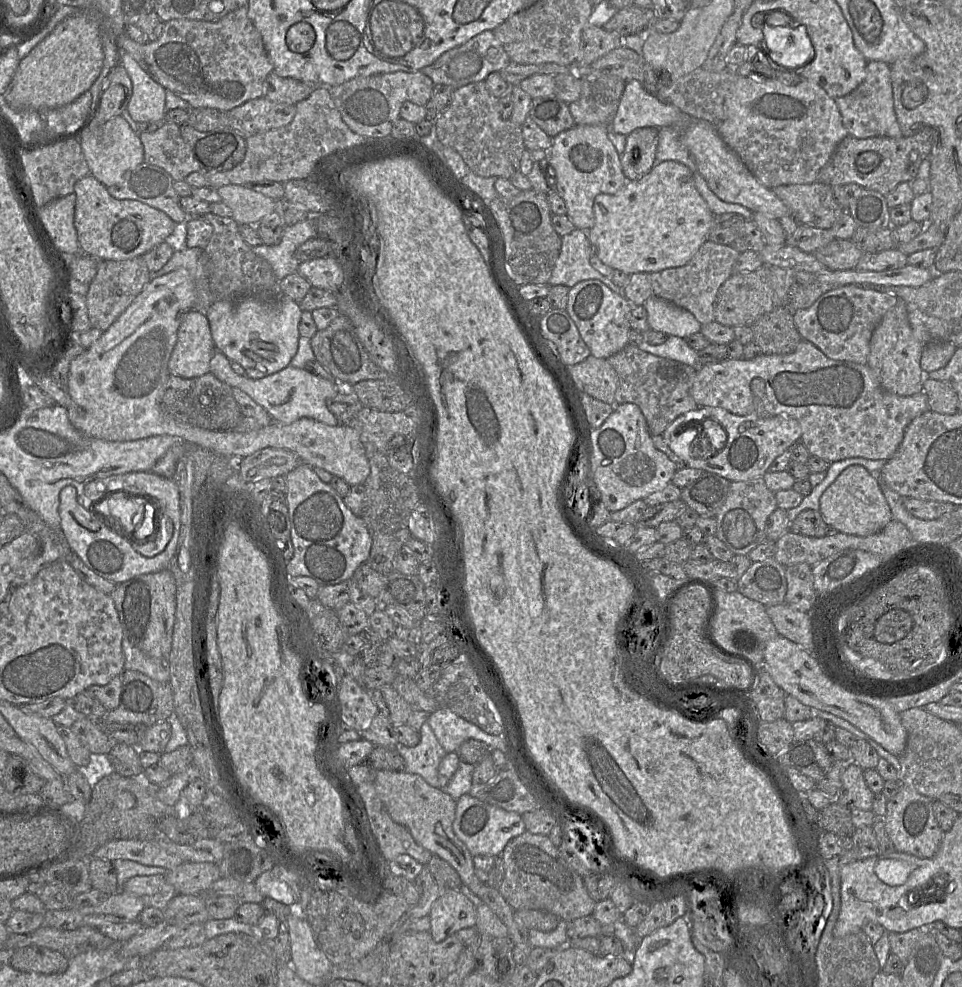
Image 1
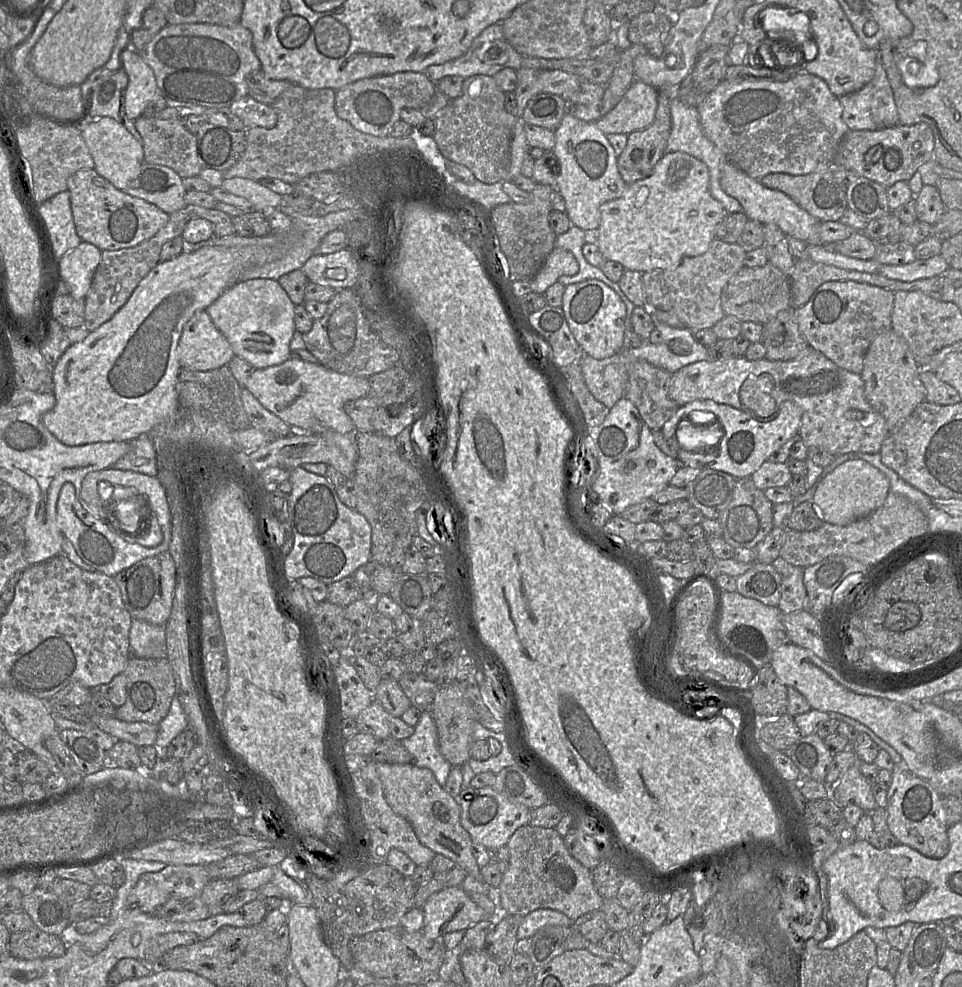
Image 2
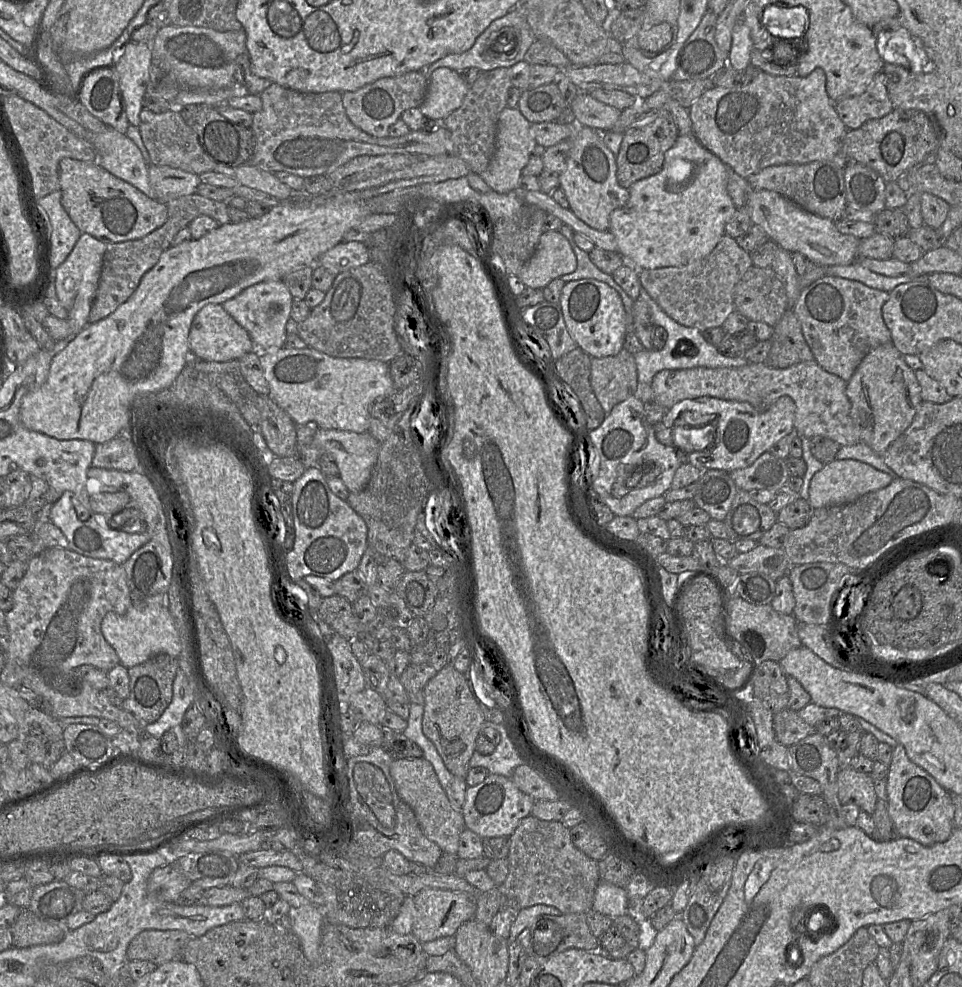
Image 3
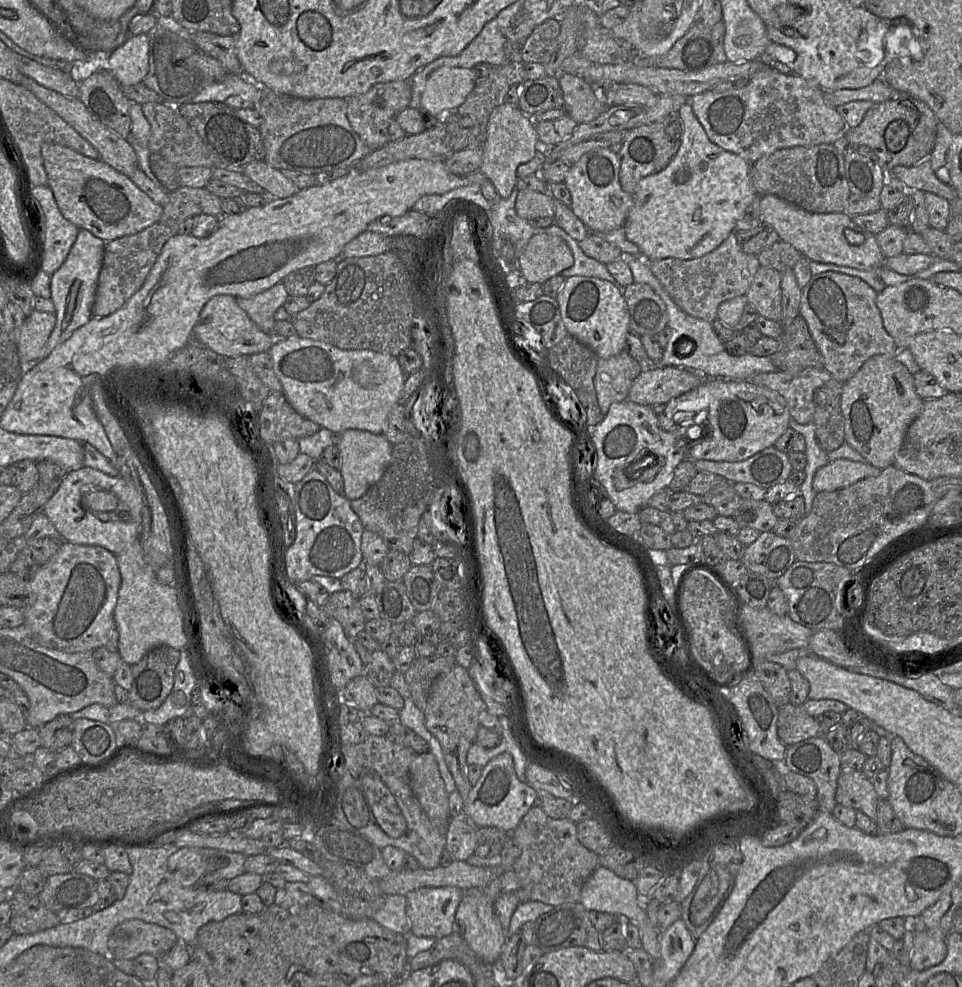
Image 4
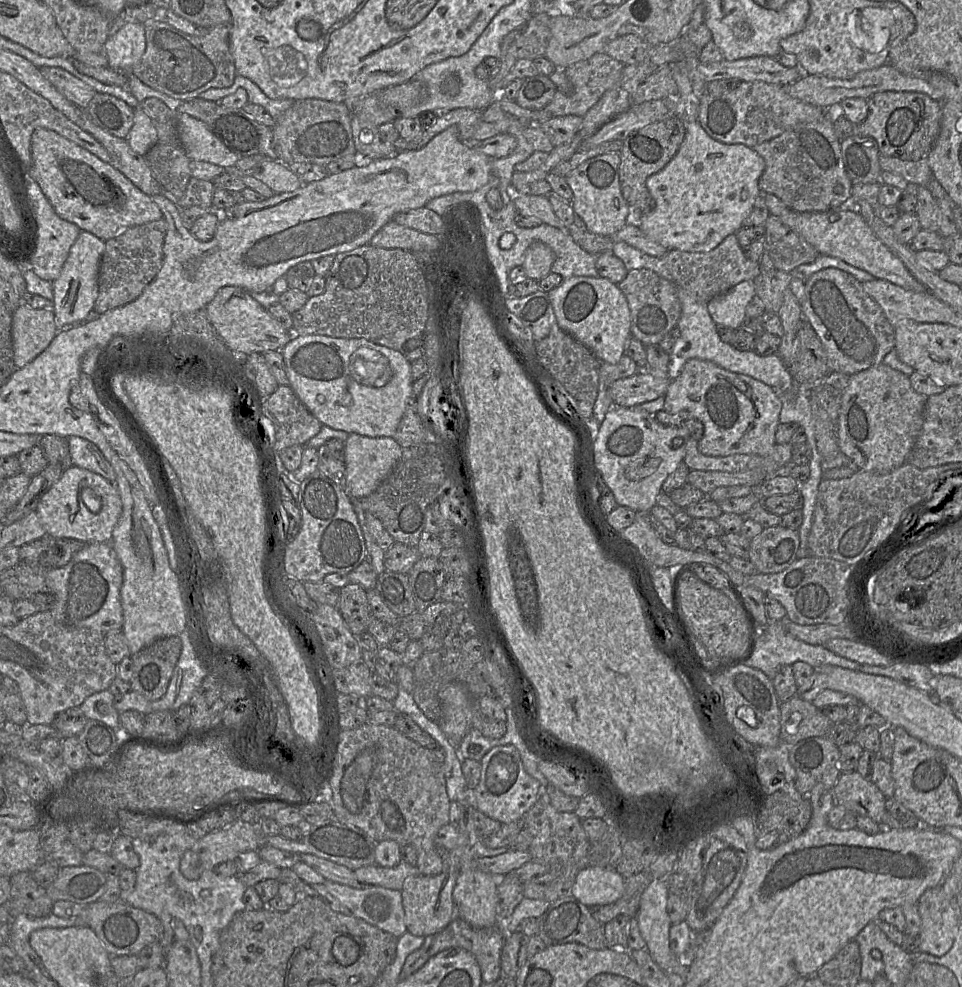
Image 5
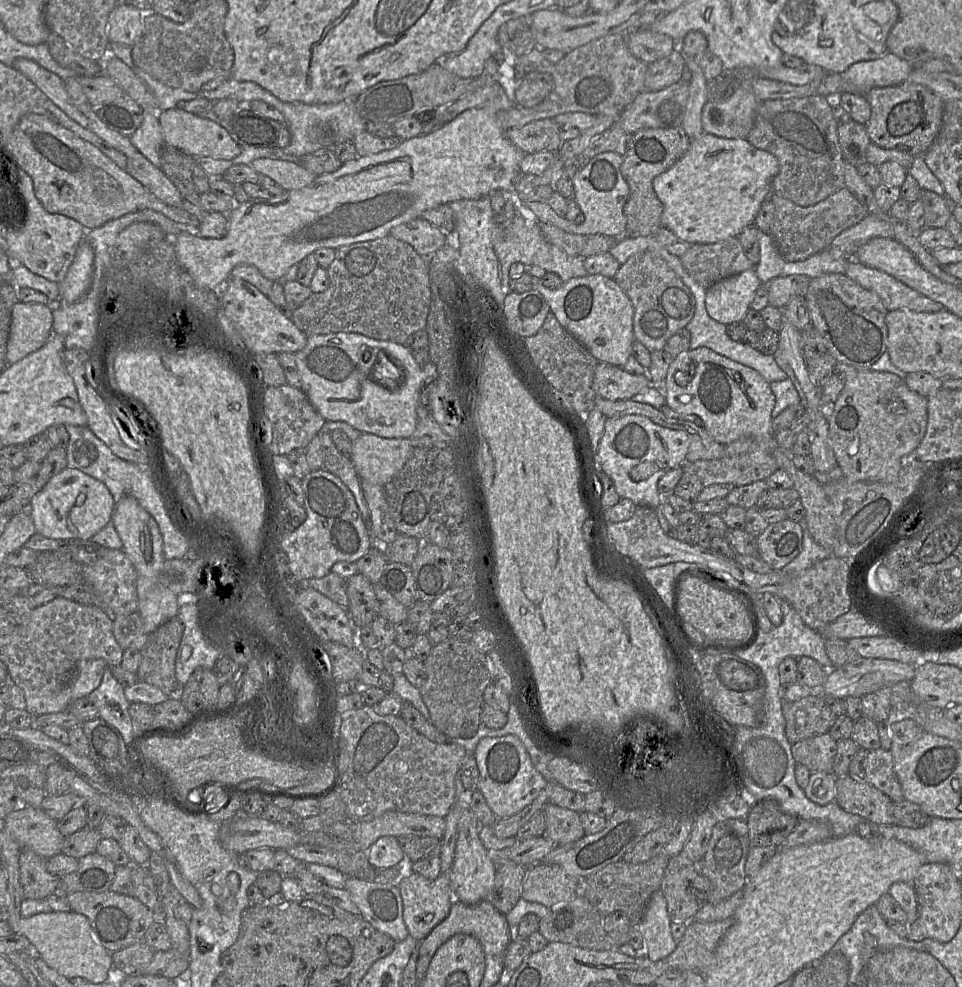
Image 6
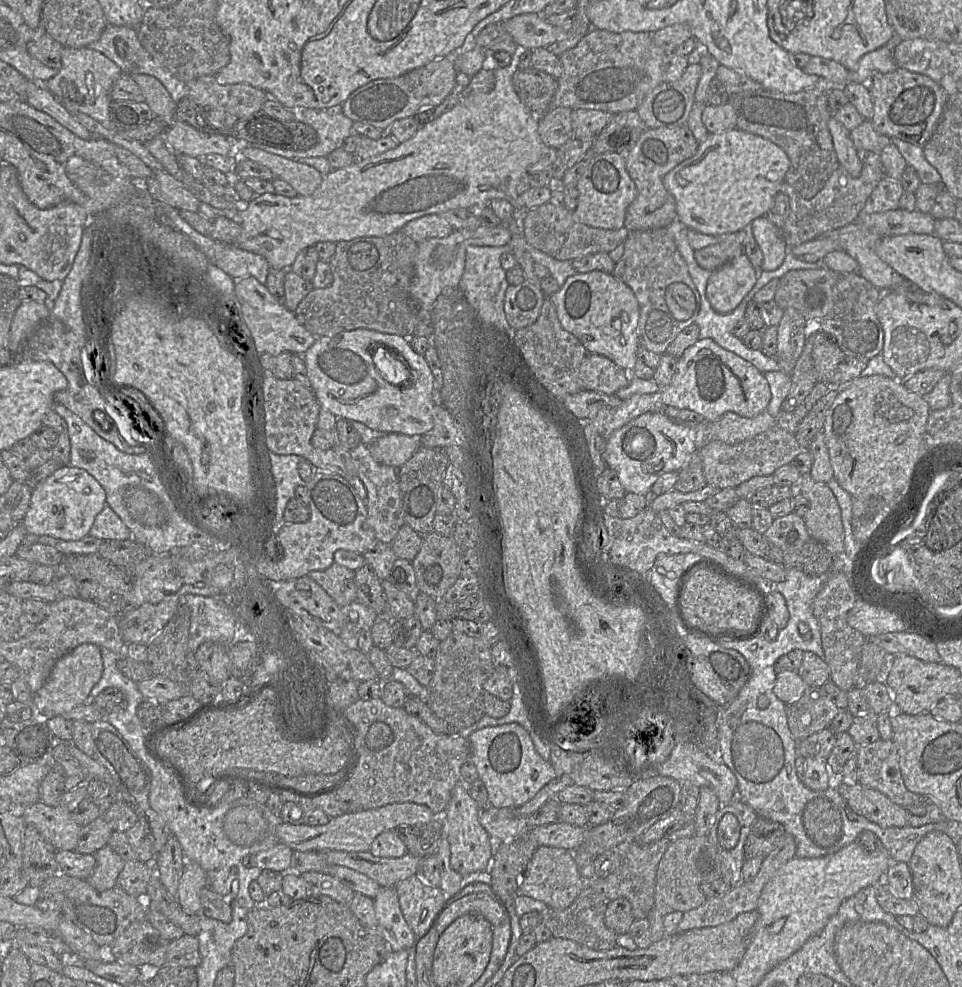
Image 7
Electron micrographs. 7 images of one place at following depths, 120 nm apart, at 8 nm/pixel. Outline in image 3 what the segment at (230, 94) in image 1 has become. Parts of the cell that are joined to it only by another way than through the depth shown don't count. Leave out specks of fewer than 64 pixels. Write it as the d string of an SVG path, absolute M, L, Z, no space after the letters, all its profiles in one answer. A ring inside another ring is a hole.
M168 25L163 28L160 28L156 37L151 42L151 52L154 53L154 56L158 56L159 58L163 59L171 69L174 77L176 78L179 89L180 90L216 90L220 88L227 87L232 83L236 82L234 79L235 74L235 61L237 57L243 53L247 53L246 47L246 33L243 30L243 26L241 30L238 31L217 31L211 28L206 27L197 27L197 26L175 26L175 25Z

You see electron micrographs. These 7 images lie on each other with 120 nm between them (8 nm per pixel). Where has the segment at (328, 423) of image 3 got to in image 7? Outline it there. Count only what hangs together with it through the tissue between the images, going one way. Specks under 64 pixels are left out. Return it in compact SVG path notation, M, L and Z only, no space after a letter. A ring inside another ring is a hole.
M358 328L343 331L334 337L316 337L313 345L303 354L307 369L307 376L317 401L337 418L361 422L367 427L389 433L408 436L421 436L429 432L434 426L433 409L436 405L436 389L433 374L423 355L417 354L410 345L408 337L386 334L374 330ZM377 347L385 347L394 352L410 371L409 382L396 386L385 381L377 371L372 353Z

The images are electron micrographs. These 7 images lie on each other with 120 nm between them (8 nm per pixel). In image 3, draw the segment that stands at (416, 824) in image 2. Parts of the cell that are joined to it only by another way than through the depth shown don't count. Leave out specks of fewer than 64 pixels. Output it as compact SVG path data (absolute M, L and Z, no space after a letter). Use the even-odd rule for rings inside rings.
M424 757L393 759L390 764L390 775L394 781L395 789L400 799L414 812L417 822L424 835L437 844L442 852L457 854L459 837L466 828L461 810L456 810L450 804L446 792L441 786L432 764Z

